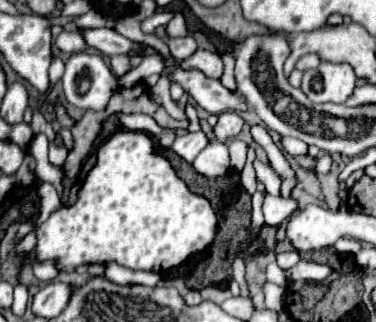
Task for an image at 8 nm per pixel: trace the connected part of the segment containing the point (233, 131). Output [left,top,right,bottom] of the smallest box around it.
[215,112,243,142]

